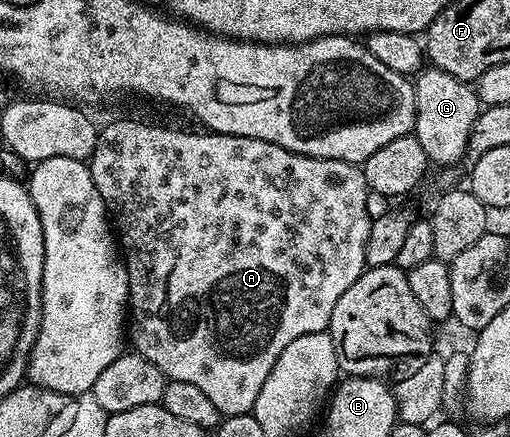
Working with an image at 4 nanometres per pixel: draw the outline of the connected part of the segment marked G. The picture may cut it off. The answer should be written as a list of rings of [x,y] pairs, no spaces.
[[[423,68],[413,79],[416,96],[416,120],[412,131],[427,159],[438,166],[450,166],[466,157],[466,145],[472,132],[472,124],[478,118],[480,103],[477,89],[471,83],[456,80],[448,72]]]

